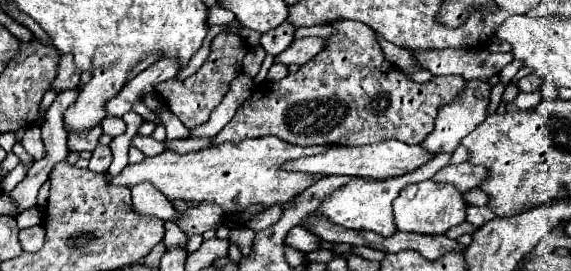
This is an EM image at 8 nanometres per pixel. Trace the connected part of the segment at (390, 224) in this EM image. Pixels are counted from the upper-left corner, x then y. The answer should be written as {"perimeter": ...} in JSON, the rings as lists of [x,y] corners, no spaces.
{"perimeter":[[[439,153],[416,171],[396,177],[396,179],[386,179],[386,181],[352,179],[346,185],[342,185],[340,189],[336,189],[330,197],[324,197],[324,203],[316,209],[316,215],[324,215],[326,219],[330,219],[330,223],[342,225],[346,229],[366,229],[366,231],[374,231],[382,237],[390,237],[392,233],[396,233],[394,217],[392,217],[392,201],[398,197],[400,189],[414,181],[431,179],[442,167],[449,164],[451,155],[451,153]]]}

